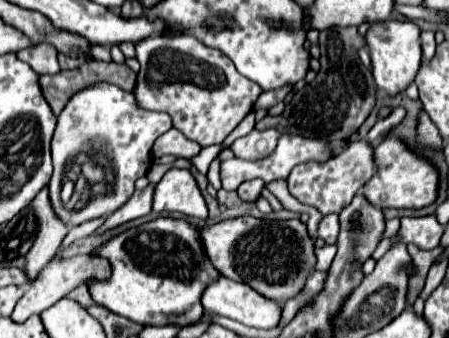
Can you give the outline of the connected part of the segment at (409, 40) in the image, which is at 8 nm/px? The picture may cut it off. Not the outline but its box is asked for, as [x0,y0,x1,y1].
[366,21,422,97]

